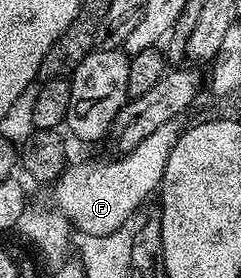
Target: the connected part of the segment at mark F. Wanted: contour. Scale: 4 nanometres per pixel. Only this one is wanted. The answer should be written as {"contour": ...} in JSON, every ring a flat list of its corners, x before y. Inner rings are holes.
{"contour":[[175,120,156,128,152,136,140,140,136,148,127,154,119,154,115,162,78,162,67,165,58,181,53,183,53,205,70,222,75,231,84,233,112,233,123,229,125,223,142,206,142,201,162,184,164,168,176,140,184,129,181,121]]}

